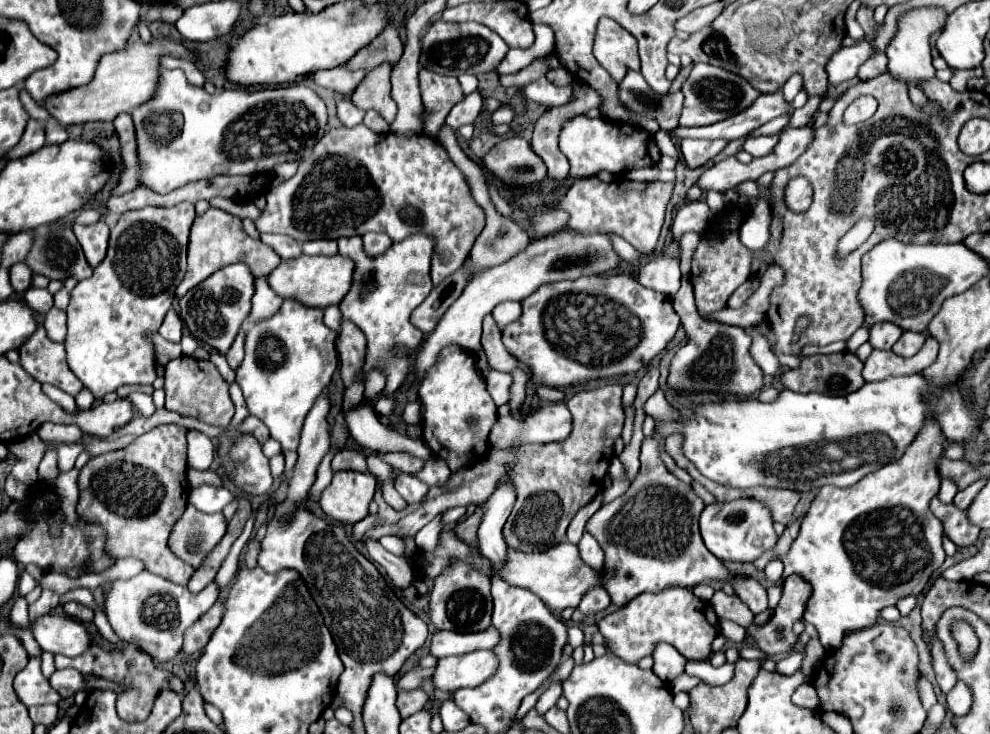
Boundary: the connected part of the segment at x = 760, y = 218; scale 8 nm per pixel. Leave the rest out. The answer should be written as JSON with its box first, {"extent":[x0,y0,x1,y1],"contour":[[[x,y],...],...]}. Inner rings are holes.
{"extent":[738,198,770,251],"contour":[[[759,198],[756,209],[740,225],[738,237],[748,249],[764,251],[768,245],[768,239],[770,239],[768,225],[770,225],[770,207]]]}

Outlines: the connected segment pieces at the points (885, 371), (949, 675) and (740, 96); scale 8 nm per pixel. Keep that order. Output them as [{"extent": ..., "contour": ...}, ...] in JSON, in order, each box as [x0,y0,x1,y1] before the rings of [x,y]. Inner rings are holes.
[{"extent":[862,337,938,381],"contour":[[[928,337],[924,347],[912,359],[904,359],[904,357],[896,355],[894,351],[874,349],[870,353],[870,357],[866,359],[862,377],[866,381],[882,381],[890,375],[920,373],[922,369],[926,369],[928,365],[932,365],[936,361],[936,353],[938,353],[938,341],[934,337]]]},{"extent":[932,639,956,693],"contour":[[[934,639],[932,645],[932,657],[934,657],[934,671],[936,671],[936,681],[942,689],[942,693],[948,693],[954,685],[956,685],[956,673],[952,671],[952,667],[948,665],[944,651],[942,651],[942,643]]]},{"extent":[680,63,760,127],"contour":[[[696,63],[690,77],[686,79],[682,93],[686,95],[684,111],[680,117],[682,127],[694,127],[694,125],[712,125],[718,121],[724,121],[752,105],[752,101],[760,95],[758,89],[752,89],[744,77],[736,73],[728,73],[726,69],[708,65],[708,63]]]}]

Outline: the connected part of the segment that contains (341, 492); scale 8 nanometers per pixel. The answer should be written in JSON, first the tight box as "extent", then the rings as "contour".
{"extent":[320,471,376,525],"contour":[[[336,471],[330,485],[320,495],[320,507],[330,519],[354,525],[368,515],[374,489],[376,479],[370,473]]]}

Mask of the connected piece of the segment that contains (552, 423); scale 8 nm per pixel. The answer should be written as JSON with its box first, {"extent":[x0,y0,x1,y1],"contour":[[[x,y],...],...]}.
{"extent":[488,403,572,449],"contour":[[[544,403],[534,415],[516,421],[510,415],[498,417],[490,431],[488,443],[492,449],[506,449],[524,443],[552,443],[570,435],[572,417],[566,403]]]}

